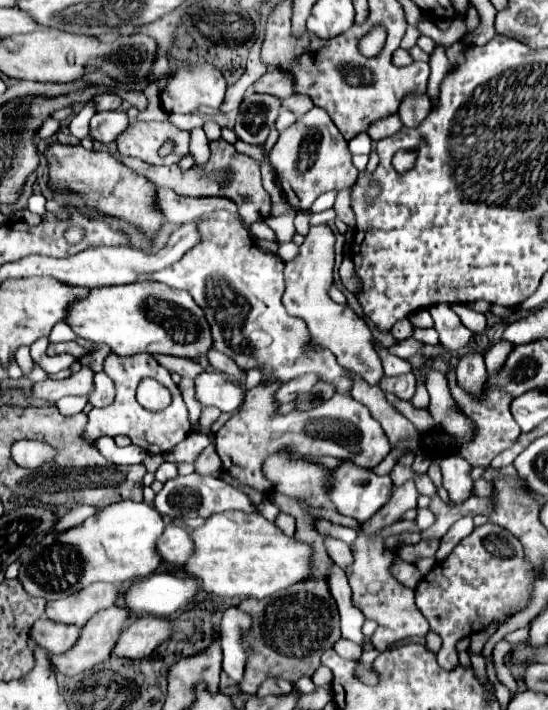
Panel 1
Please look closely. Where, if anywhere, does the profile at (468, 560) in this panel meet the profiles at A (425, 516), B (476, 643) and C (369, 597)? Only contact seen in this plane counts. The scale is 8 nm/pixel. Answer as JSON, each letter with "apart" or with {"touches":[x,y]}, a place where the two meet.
{"A":"apart","B":{"touches":[485,627]},"C":{"touches":[420,610]}}

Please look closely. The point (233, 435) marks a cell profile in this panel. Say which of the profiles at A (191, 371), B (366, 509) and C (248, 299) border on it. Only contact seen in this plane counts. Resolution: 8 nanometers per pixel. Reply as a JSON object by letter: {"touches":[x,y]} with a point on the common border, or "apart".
{"A":"apart","B":{"touches":[356,464]},"C":{"touches":[275,376]}}

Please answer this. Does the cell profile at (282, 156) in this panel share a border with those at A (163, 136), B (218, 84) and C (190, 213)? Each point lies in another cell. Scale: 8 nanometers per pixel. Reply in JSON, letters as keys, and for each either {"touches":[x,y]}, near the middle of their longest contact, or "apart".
{"A":"apart","B":"apart","C":"apart"}

